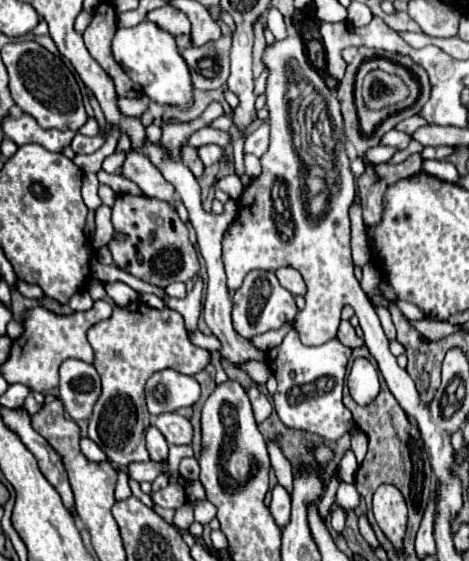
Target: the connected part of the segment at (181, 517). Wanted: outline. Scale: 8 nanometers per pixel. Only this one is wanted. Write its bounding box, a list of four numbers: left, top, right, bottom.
[174,506,194,530]

